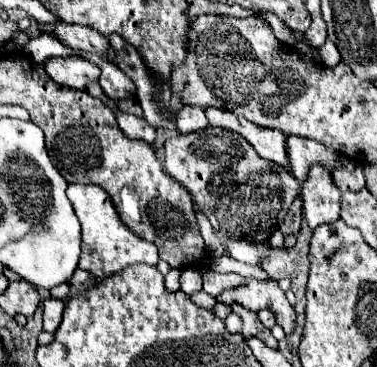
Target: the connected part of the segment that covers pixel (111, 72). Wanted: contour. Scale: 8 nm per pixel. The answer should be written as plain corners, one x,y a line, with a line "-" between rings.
100,60
100,68
102,68
102,74
100,74
100,88
102,92
112,98
112,100
122,100
122,98
134,98
136,94
136,86
134,82
114,64
110,64
108,60

